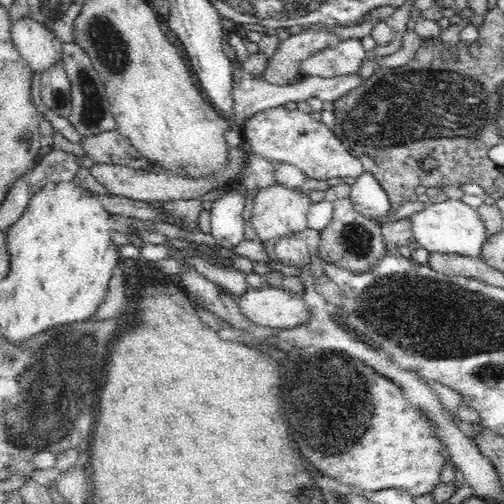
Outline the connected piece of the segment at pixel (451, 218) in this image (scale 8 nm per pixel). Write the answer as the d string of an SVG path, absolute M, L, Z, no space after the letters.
M447 199L440 204L429 202L423 210L414 212L408 218L411 221L413 237L419 246L430 253L459 254L480 258L484 242L489 237L485 223L477 210L461 200Z

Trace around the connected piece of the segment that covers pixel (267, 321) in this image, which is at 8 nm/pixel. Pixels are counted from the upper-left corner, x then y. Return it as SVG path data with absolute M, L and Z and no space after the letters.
M269 286L260 290L250 287L237 299L240 312L253 324L278 328L283 332L310 318L308 305L292 291Z

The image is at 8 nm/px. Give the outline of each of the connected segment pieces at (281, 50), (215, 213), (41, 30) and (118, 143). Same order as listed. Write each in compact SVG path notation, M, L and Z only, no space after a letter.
M303 30L294 32L281 41L274 56L269 59L263 78L270 84L287 85L302 78L299 73L301 60L326 47L334 46L340 37L329 31Z
M229 192L215 200L211 209L211 234L217 244L230 250L244 240L244 218L246 195Z
M33 18L12 19L12 43L34 72L44 72L63 60L63 42Z
M116 129L83 136L80 145L90 158L89 163L128 166L134 170L153 167Z

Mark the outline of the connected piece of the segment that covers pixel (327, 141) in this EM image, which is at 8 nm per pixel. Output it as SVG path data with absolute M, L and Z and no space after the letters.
M278 107L257 112L247 119L246 128L241 133L249 151L268 160L274 167L280 166L280 163L293 164L311 180L357 179L364 174L360 160L349 154L331 126L327 127L297 108Z

